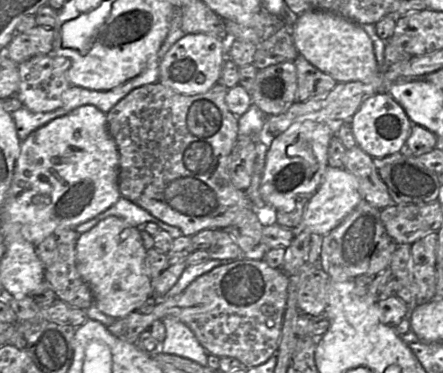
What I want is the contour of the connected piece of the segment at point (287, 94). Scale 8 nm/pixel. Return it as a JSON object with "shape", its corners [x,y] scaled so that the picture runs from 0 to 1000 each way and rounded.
{"shape":[[[664,166],[585,185],[564,244],[573,276],[600,311],[646,298],[668,273],[670,196]]]}

